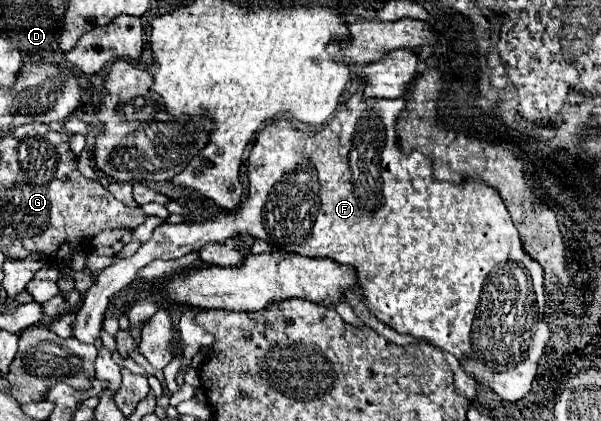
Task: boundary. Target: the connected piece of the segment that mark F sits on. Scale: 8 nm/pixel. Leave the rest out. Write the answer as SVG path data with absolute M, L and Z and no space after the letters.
M358 90L342 108L342 114L334 114L334 118L318 132L310 132L304 134L300 130L292 128L292 122L282 118L282 120L274 120L270 122L256 138L254 148L250 152L248 158L248 200L244 204L240 204L234 212L228 214L228 218L222 218L222 222L202 222L202 224L162 224L154 230L152 238L148 242L144 242L140 246L140 250L124 260L116 260L112 266L104 268L98 276L96 282L88 288L86 298L82 308L76 314L76 322L74 322L74 338L78 338L80 342L96 342L100 338L100 330L102 330L102 320L104 320L104 312L106 312L106 304L110 300L110 296L118 290L122 290L124 286L128 286L132 280L136 280L138 270L142 270L148 262L152 260L176 260L182 258L198 248L202 248L202 244L208 242L220 242L224 244L228 238L246 234L252 238L260 238L264 240L268 246L276 246L284 252L296 252L302 256L310 256L310 258L330 258L336 260L340 264L350 264L356 268L356 276L358 276L358 288L362 292L364 304L366 308L386 326L390 326L392 330L400 332L400 334L408 334L414 336L418 340L426 340L432 346L438 346L442 352L448 352L452 356L458 358L458 362L464 366L466 374L472 376L476 382L480 382L482 386L488 386L490 390L494 390L502 400L508 402L516 402L520 398L524 398L530 392L532 380L536 376L536 368L538 362L548 346L550 340L550 328L544 320L544 308L546 308L546 290L544 290L544 272L540 268L540 264L536 264L536 260L532 260L524 250L522 244L518 240L518 230L514 228L514 222L510 220L510 214L500 198L500 194L490 188L488 184L480 182L480 180L470 180L466 178L464 184L452 186L450 182L440 182L432 178L432 162L430 158L422 156L420 152L412 152L410 156L404 156L396 144L396 134L394 134L394 126L396 126L396 116L406 108L406 100L398 98L398 100L362 100L362 90Z

